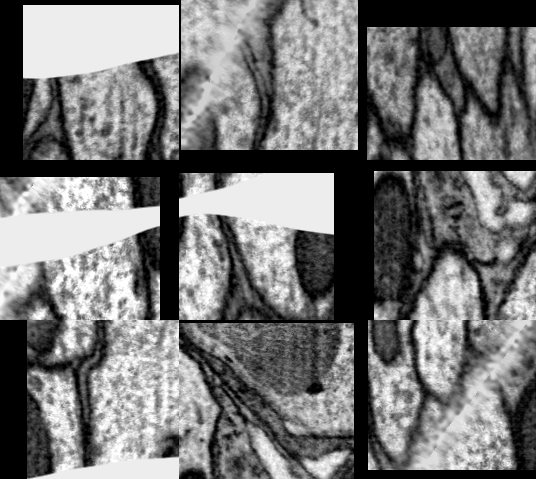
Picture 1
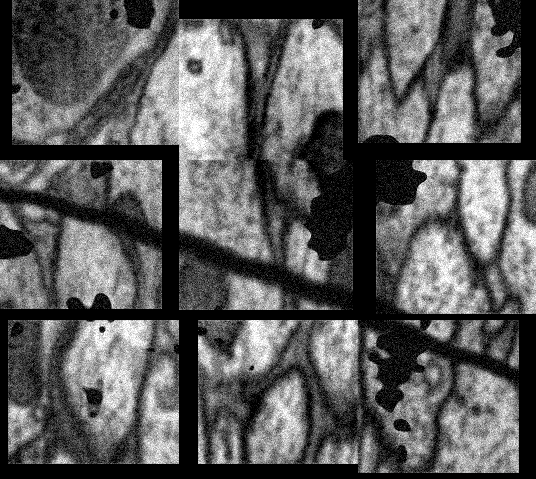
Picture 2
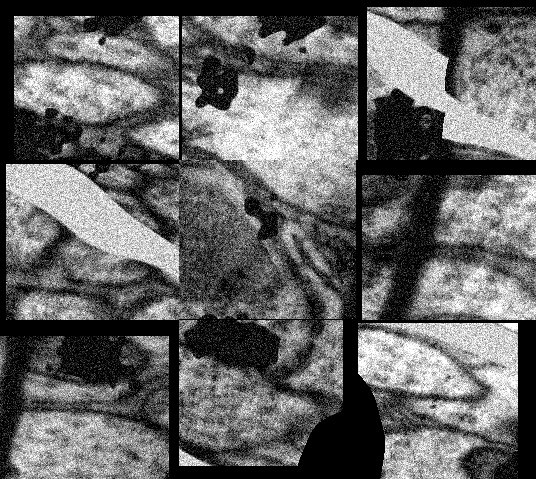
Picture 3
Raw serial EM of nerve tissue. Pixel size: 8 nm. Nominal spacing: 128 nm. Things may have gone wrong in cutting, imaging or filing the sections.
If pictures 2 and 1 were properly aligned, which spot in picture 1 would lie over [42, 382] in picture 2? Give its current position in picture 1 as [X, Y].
[167, 125]

